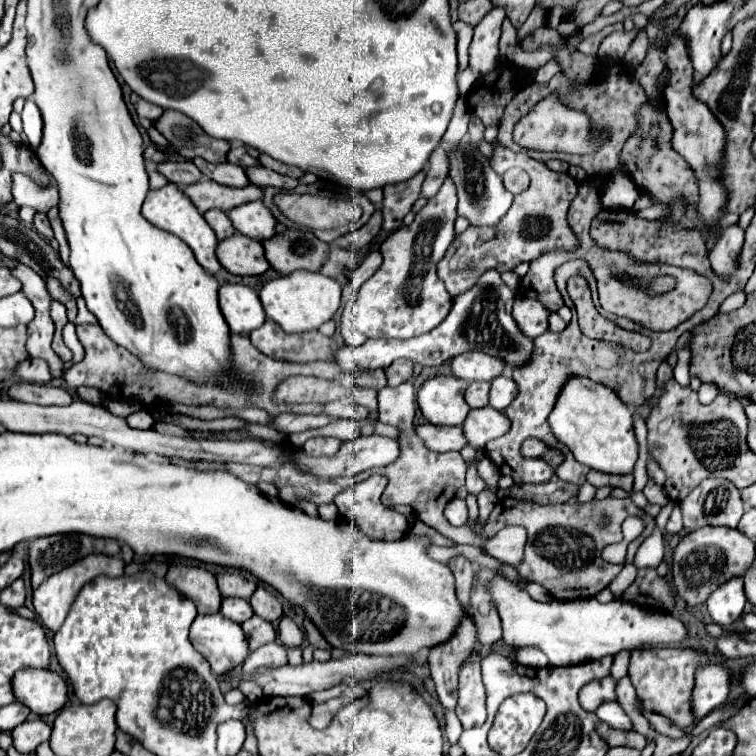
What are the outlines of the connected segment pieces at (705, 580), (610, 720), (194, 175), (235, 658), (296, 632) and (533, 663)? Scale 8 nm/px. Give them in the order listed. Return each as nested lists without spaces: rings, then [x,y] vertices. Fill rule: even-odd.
[[[699,528],[699,532],[691,532],[681,538],[677,548],[673,550],[673,562],[671,562],[671,582],[675,586],[675,592],[681,600],[687,602],[687,606],[703,604],[711,592],[719,588],[719,584],[725,584],[727,580],[735,576],[743,576],[745,570],[755,560],[755,544],[739,534],[739,530],[733,528]]]
[[[601,704],[595,712],[603,722],[607,722],[611,728],[617,730],[633,730],[633,720],[625,714],[625,710],[619,704]]]
[[[183,160],[183,162],[163,162],[163,164],[157,164],[157,170],[173,184],[179,184],[179,186],[187,186],[187,184],[195,184],[203,178],[203,174],[199,172],[199,168],[189,162],[189,160]]]
[[[199,614],[191,626],[191,644],[209,660],[211,664],[211,672],[217,674],[217,676],[223,676],[227,672],[231,672],[235,666],[241,666],[243,660],[247,658],[249,654],[249,646],[247,646],[247,640],[245,640],[245,634],[241,630],[239,624],[227,620],[223,614]]]
[[[283,616],[281,618],[281,624],[279,624],[279,640],[287,646],[287,648],[295,648],[295,646],[301,646],[303,642],[303,632],[297,628],[297,624],[289,618],[289,616]]]
[[[523,648],[523,650],[515,650],[517,652],[517,662],[529,668],[545,668],[547,666],[547,656],[543,652],[539,652],[537,648]]]

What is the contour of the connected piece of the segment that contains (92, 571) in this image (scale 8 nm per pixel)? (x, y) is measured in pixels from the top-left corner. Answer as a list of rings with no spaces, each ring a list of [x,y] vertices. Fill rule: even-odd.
[[[87,556],[83,560],[79,560],[79,564],[71,564],[71,568],[65,568],[63,572],[57,572],[55,576],[49,576],[37,590],[33,590],[33,606],[35,612],[39,614],[41,622],[45,628],[49,628],[51,632],[57,632],[69,612],[69,606],[73,604],[77,592],[81,590],[83,584],[91,582],[97,576],[109,576],[109,578],[117,578],[123,574],[123,560],[121,558],[113,558],[113,556]]]

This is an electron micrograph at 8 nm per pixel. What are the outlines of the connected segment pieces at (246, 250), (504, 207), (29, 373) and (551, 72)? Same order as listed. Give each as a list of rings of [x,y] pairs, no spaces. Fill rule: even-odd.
[[[239,232],[219,242],[217,258],[221,266],[235,276],[259,276],[269,270],[261,242],[251,240]]]
[[[457,146],[449,150],[447,158],[449,158],[449,178],[453,180],[459,198],[457,214],[465,216],[471,226],[487,226],[491,230],[497,230],[497,224],[513,204],[513,194],[505,190],[503,180],[491,168],[489,158],[483,156],[479,150],[459,150]]]
[[[31,358],[31,360],[27,360],[27,362],[23,362],[19,368],[17,368],[17,378],[19,380],[23,380],[23,382],[37,382],[37,384],[47,384],[47,382],[51,382],[53,380],[53,376],[51,376],[51,372],[49,372],[49,366],[47,366],[47,362],[43,362],[43,360],[35,360],[35,358]]]
[[[549,60],[545,66],[541,66],[541,68],[535,72],[535,82],[537,82],[537,84],[547,84],[557,72],[559,72],[559,64],[557,64],[555,60]]]

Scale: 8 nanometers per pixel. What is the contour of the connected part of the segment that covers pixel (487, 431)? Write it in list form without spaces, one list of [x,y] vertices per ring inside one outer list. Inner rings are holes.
[[[491,406],[471,410],[463,422],[463,434],[469,446],[473,448],[485,448],[487,440],[503,436],[507,428],[511,428],[511,422],[507,420],[507,416],[503,416],[503,412]]]

